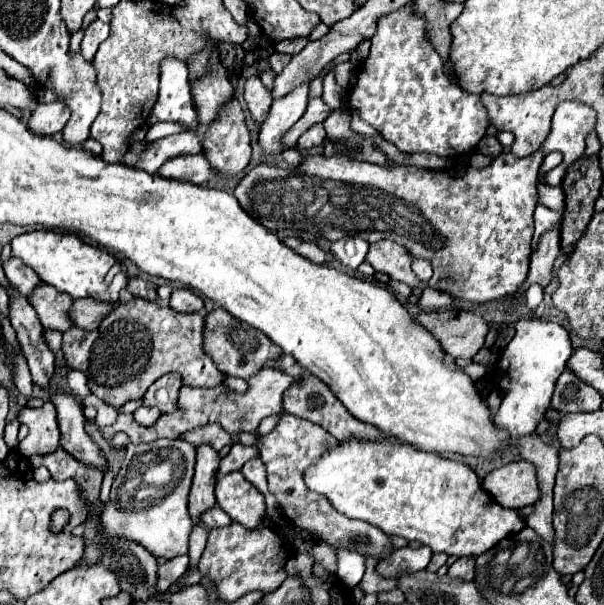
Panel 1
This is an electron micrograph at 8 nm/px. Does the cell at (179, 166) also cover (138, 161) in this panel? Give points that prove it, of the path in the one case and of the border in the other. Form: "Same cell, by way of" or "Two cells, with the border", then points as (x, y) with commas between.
Two cells, with the border (157, 174), (160, 167), (174, 157), (197, 155), (203, 152)

